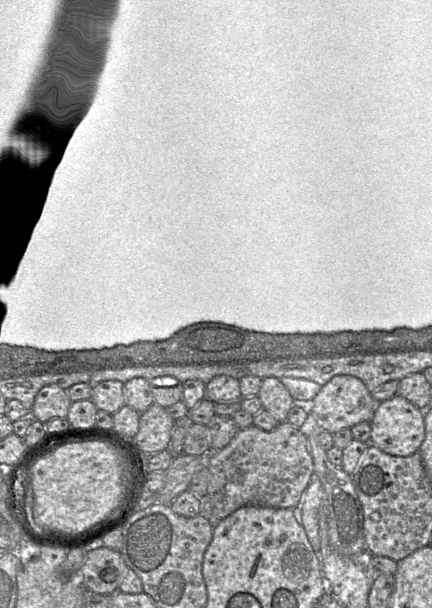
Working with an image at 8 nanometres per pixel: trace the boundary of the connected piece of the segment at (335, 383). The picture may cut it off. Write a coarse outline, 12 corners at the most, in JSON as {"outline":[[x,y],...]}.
{"outline":[[335,375],[310,403],[332,435],[371,422],[377,402],[351,375]]}

